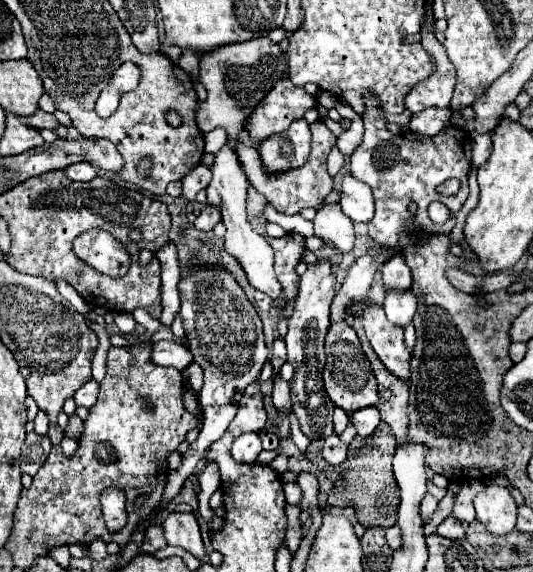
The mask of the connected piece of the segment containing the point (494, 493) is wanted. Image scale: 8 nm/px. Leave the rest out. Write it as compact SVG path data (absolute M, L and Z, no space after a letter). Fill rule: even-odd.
M490 484L474 498L474 508L478 520L494 534L502 536L516 526L516 502L508 488Z

